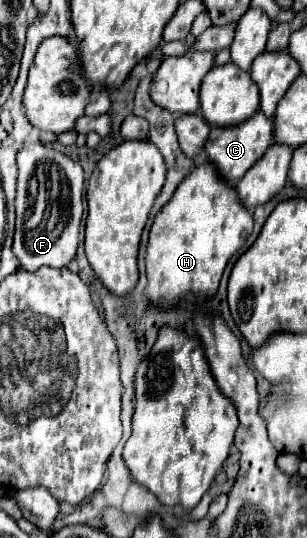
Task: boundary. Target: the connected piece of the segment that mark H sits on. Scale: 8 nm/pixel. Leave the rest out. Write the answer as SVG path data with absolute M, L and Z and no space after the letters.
M202 162L196 166L176 188L172 200L164 204L160 214L156 216L150 228L148 252L146 252L146 272L148 272L148 286L146 296L154 306L170 306L182 300L186 294L206 294L214 296L222 278L222 272L228 260L244 246L246 238L252 234L252 214L238 198L236 188L228 188L220 176L216 176L216 168L212 164Z

